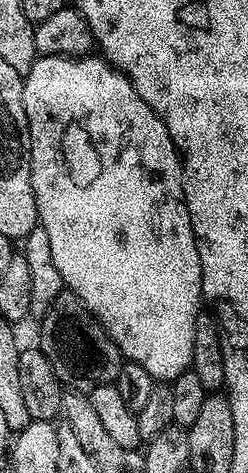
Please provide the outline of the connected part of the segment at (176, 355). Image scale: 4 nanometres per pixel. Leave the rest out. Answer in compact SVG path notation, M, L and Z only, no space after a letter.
M95 54L86 56L39 56L33 62L29 74L23 77L23 101L25 118L31 131L31 181L37 198L39 224L49 234L49 247L53 250L53 266L61 274L66 291L77 294L91 315L106 328L115 341L124 361L145 366L157 382L172 382L191 367L193 358L193 334L197 314L201 311L199 300L204 299L199 241L189 218L185 191L185 165L175 147L173 138L162 117L150 108L145 98L131 84L130 76L124 74L114 63Z

